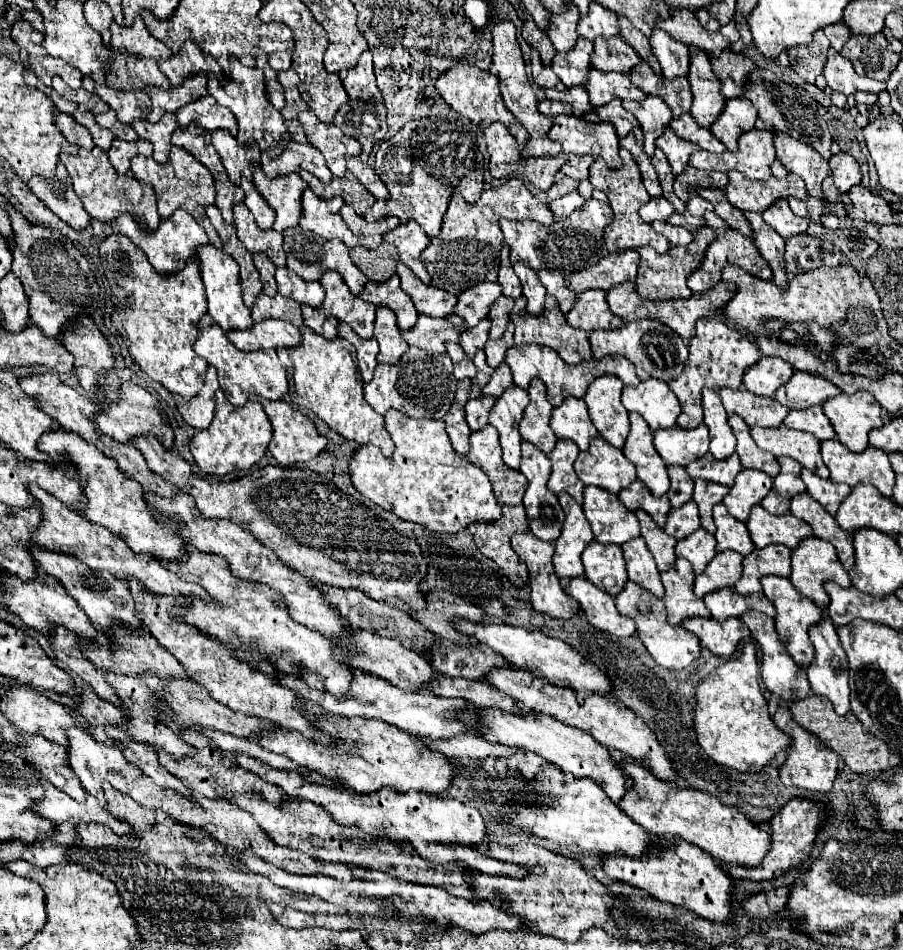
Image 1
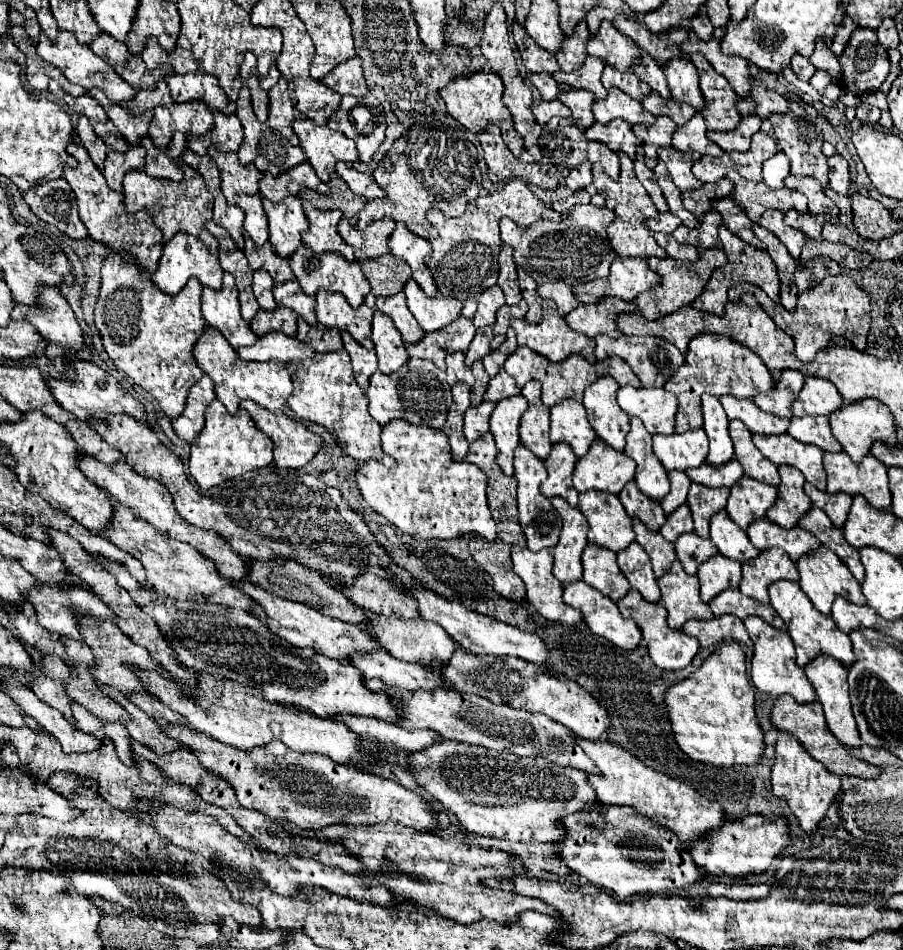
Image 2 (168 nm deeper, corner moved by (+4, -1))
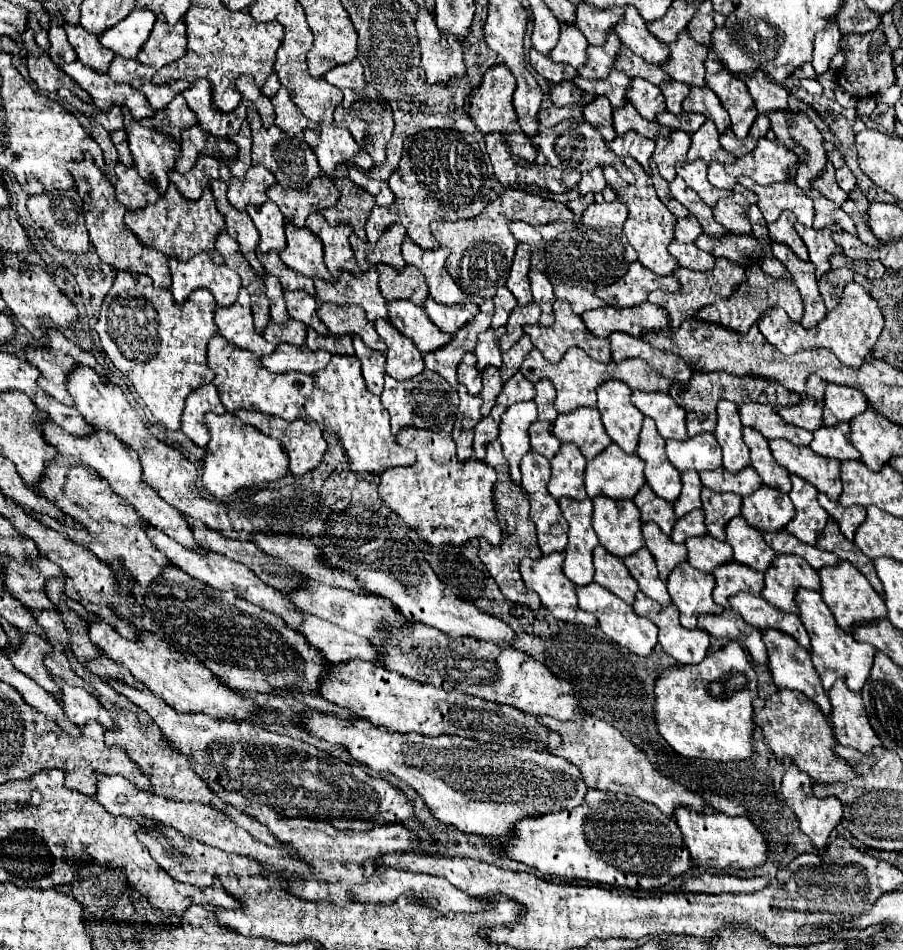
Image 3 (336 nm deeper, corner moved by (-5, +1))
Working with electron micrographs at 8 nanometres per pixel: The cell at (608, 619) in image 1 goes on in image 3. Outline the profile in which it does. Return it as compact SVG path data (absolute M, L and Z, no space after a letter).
M589 583L587 587L579 587L577 589L577 597L579 597L579 607L583 611L595 613L599 619L599 625L603 629L603 633L607 637L611 637L617 645L629 649L635 655L647 657L653 647L657 645L657 625L651 623L647 617L639 617L631 605L627 605L625 601L621 601L617 595L613 595L611 591L607 591L605 587L601 587L599 583Z

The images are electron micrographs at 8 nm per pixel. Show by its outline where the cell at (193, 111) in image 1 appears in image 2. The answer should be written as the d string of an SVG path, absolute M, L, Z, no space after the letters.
M214 111L214 131L210 131L210 135L202 135L202 139L188 139L188 149L198 155L206 153L210 145L218 147L218 151L238 151L242 137L242 125L236 115L222 115L222 111Z

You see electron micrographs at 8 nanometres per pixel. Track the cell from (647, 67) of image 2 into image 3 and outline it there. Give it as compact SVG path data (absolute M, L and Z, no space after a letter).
M673 81L673 83L663 83L663 85L661 85L661 91L663 91L665 103L667 103L667 111L679 115L679 113L683 111L683 109L681 109L681 103L683 103L683 99L689 95L689 87L679 85L677 81Z

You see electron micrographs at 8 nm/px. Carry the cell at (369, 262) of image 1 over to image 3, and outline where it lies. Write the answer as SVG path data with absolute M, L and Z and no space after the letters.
M377 265L377 271L379 271L379 287L387 303L409 299L417 307L423 307L423 301L429 297L429 293L425 277L419 273L419 269L405 265L405 269L397 271L387 265Z

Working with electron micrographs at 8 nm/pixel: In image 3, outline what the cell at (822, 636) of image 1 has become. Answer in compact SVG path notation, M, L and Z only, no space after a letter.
M839 679L829 691L829 699L833 705L831 723L839 745L853 747L861 753L871 753L873 747L881 745L877 733L869 725L867 711L859 693L849 691L845 681Z

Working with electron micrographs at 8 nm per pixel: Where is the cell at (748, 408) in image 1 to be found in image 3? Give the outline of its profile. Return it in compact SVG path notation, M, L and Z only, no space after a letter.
M743 403L739 407L741 423L745 427L757 429L765 439L787 439L793 445L809 447L813 433L799 429L779 417L775 407L761 405L761 403Z

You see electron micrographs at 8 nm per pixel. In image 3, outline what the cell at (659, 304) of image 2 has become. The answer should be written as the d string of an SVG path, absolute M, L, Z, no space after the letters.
M723 257L717 259L717 263L715 263L715 267L713 267L711 271L699 273L699 271L691 271L691 269L679 267L679 269L675 269L673 275L675 275L675 277L679 279L679 283L681 283L681 291L679 291L679 293L653 291L653 293L649 295L649 301L651 301L651 303L655 303L655 305L659 305L659 307L663 307L663 309L669 311L671 329L679 329L679 325L681 325L685 319L691 319L691 317L693 317L699 309L703 309L705 305L713 305L713 303L719 301L719 299L727 299L727 297L747 279L745 269L743 269L741 265L731 263L729 259L723 259Z

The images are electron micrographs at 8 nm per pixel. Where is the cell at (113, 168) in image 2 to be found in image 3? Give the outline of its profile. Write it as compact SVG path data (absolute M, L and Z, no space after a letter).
M117 163L115 173L119 179L115 185L115 193L117 193L117 199L123 205L127 205L127 211L141 209L143 205L155 203L159 199L157 189L143 177L139 177L139 173L133 165L127 167L123 163Z

